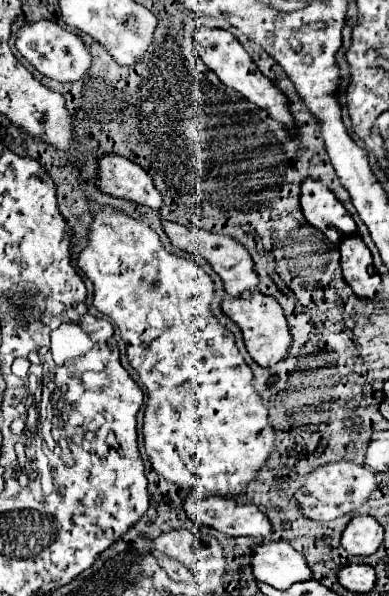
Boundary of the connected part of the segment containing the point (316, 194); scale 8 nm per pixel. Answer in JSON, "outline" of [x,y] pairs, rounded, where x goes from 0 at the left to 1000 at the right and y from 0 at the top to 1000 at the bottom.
{"outline":[[[776,302],[771,346],[792,376],[828,386],[848,406],[869,409],[889,396],[915,393],[915,372],[848,322],[848,315],[823,302]]]}

